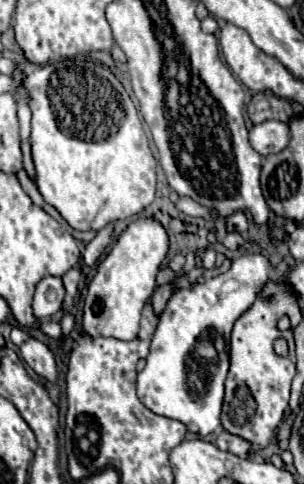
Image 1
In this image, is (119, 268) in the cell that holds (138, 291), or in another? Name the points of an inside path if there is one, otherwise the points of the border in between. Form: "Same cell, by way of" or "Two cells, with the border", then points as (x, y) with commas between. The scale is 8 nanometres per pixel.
Same cell, by way of (126, 281)

